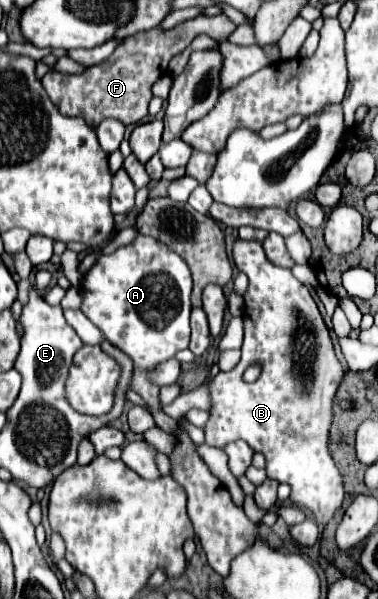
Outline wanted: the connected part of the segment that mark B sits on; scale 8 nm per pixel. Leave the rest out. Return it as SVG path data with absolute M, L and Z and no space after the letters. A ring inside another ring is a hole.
M242 239L234 243L234 263L250 281L244 293L242 359L232 371L218 373L208 383L212 405L208 411L210 419L204 425L204 441L210 447L224 447L236 439L246 441L254 451L260 451L266 457L266 475L292 487L292 505L308 509L318 525L326 525L334 519L346 497L342 473L328 451L334 415L332 407L346 369L334 353L330 331L316 301L290 269L272 265L264 255L262 245L246 243ZM236 259L244 259L246 263ZM300 321L302 327L314 335L314 341L294 343L294 339L298 339ZM298 345L314 347L314 355L310 355L312 377L306 387L302 387L302 367L294 359L294 355L300 355ZM254 363L260 365L262 373L254 383L244 383L242 373Z

